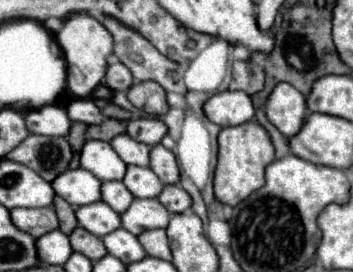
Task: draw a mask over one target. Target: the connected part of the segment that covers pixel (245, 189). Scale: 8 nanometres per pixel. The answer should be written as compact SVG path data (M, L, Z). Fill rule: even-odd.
M250 120L242 126L222 128L218 134L218 166L214 174L214 194L220 202L236 206L246 200L252 192L264 186L264 170L274 162L274 146L268 132L256 122Z

